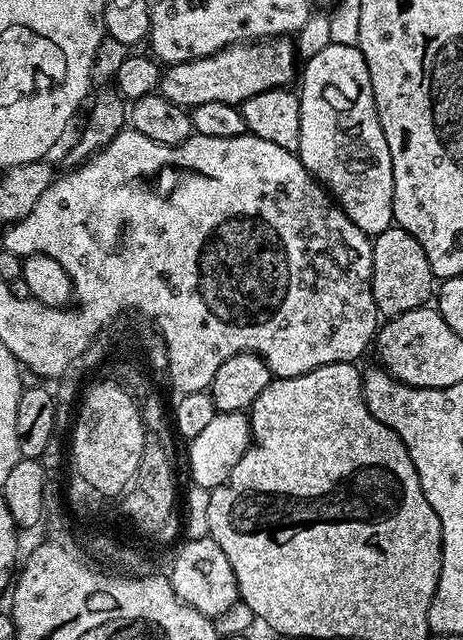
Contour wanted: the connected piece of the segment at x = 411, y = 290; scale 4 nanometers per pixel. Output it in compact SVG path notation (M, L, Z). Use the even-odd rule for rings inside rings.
M391 226L380 235L373 237L372 243L374 257L372 258L370 285L379 313L389 318L423 307L429 301L426 299L429 296L431 299L435 291L436 278L432 274L430 263L420 242L416 242L416 238L412 238L412 234L408 234L402 228Z

